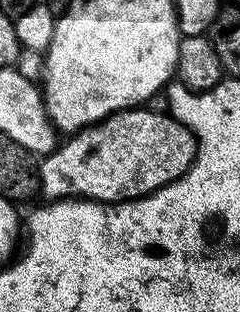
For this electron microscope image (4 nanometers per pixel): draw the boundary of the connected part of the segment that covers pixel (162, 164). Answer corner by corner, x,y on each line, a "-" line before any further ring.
151,106
114,112
64,140
37,164
37,188
47,202
82,198
119,204
122,200
136,200
169,186
195,161
192,132
166,111
154,112

